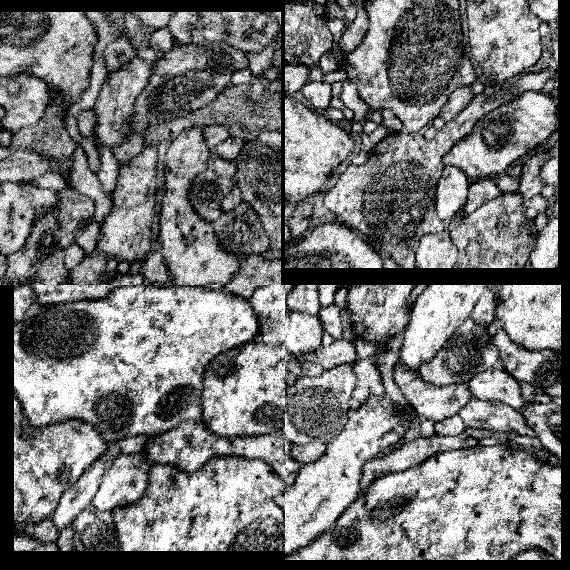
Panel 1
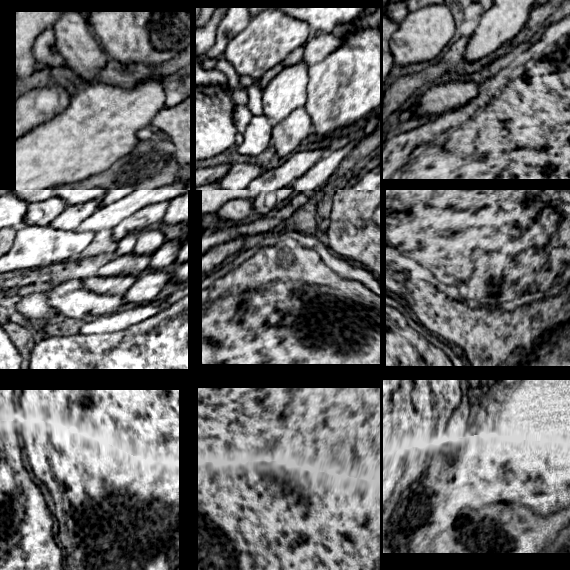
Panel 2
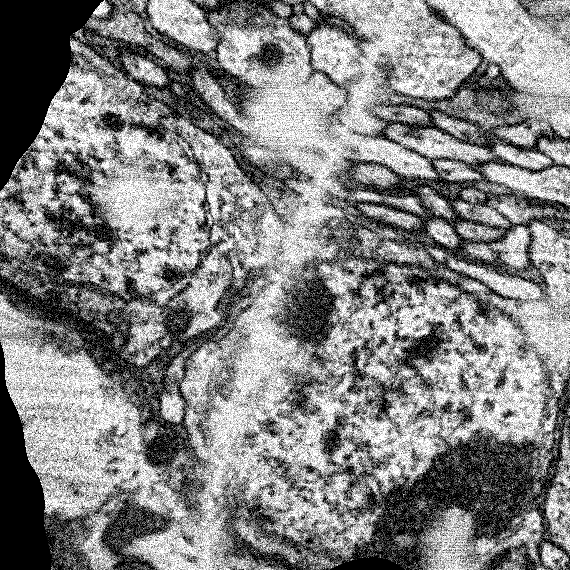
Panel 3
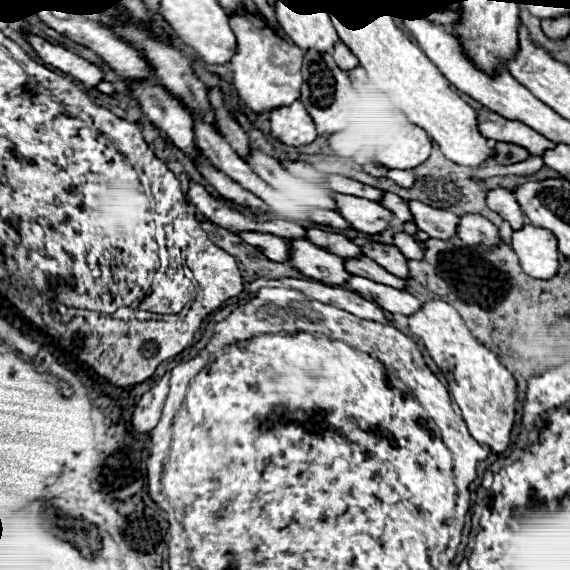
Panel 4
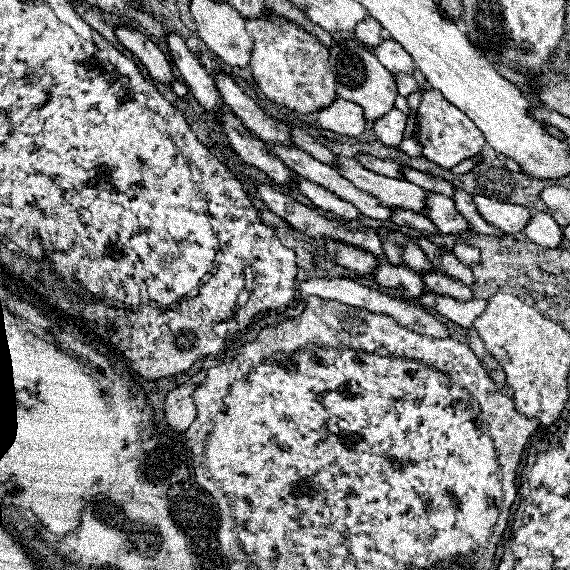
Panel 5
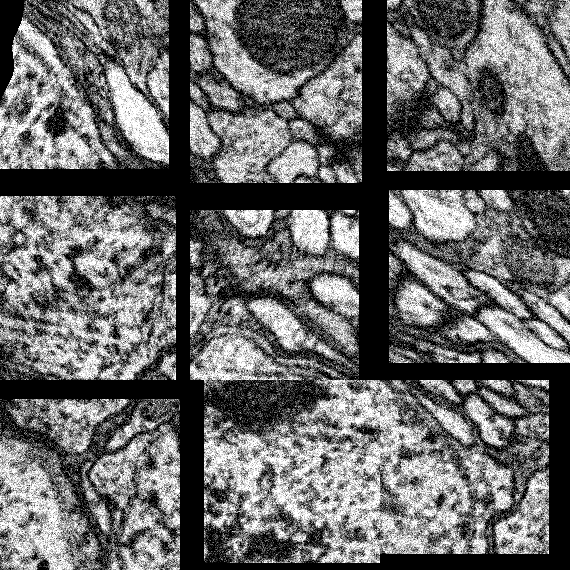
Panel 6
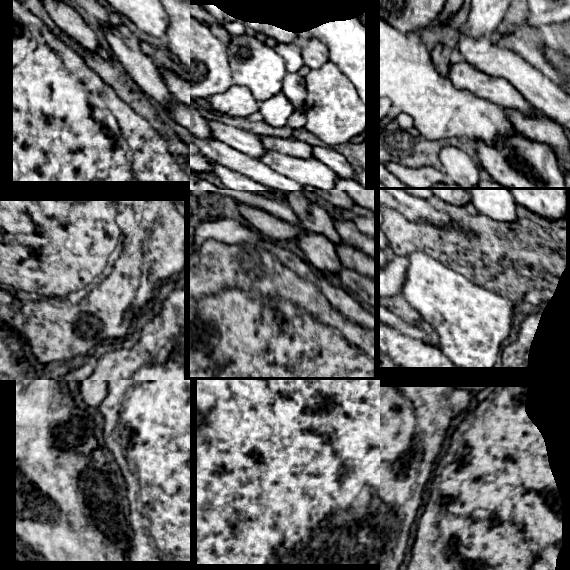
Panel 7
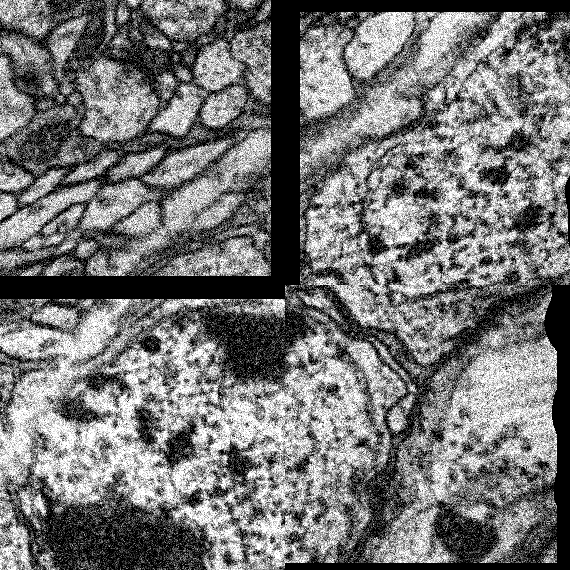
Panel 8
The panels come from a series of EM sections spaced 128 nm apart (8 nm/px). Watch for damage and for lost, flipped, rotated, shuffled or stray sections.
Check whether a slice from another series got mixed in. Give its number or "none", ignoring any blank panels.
1

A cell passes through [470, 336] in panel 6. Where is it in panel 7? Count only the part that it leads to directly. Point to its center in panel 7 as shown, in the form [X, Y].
[240, 184]

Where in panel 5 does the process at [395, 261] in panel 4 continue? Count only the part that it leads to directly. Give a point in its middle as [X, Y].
[444, 262]

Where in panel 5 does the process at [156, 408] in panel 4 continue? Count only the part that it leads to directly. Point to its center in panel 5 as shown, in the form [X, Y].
[180, 411]

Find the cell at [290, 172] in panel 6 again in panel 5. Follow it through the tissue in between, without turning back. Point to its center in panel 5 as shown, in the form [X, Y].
[363, 79]

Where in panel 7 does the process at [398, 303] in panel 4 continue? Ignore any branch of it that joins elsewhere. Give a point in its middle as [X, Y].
[389, 282]

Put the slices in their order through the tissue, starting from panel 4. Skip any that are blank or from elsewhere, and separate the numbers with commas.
4, 5, 7, 3, 2, 8, 6

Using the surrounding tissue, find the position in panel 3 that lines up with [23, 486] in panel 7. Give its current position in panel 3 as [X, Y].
[132, 497]

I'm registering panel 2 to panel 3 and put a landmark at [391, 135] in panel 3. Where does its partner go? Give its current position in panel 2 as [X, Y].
[238, 178]

